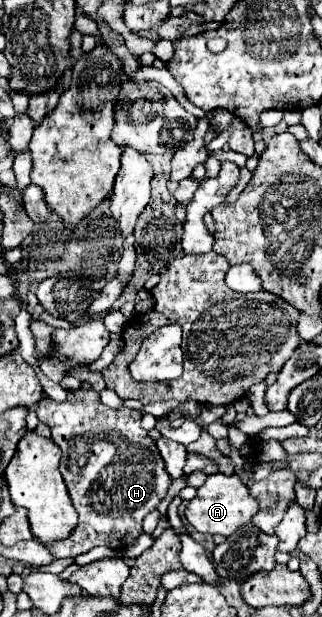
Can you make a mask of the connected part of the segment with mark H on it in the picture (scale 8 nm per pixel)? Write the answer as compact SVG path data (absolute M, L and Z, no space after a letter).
M77 389L77 391L69 391L67 399L61 403L49 397L41 399L37 417L41 423L51 427L51 439L63 453L59 471L69 489L73 507L79 513L77 531L73 531L69 539L55 543L53 547L47 547L47 549L55 557L77 557L97 545L105 545L111 549L123 549L131 545L143 533L141 531L143 517L159 505L159 501L165 497L171 485L171 479L163 469L163 461L155 447L155 441L141 427L141 411L111 409L101 403L99 393L95 393L93 389L87 389L87 391Z

